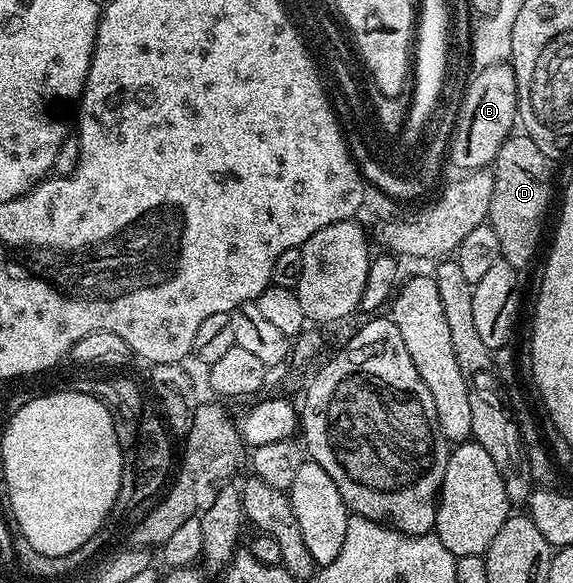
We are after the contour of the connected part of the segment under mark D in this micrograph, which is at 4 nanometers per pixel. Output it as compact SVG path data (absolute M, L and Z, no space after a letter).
M524 132L514 133L499 148L491 163L493 195L489 209L488 225L499 236L499 248L504 261L521 272L537 254L541 242L541 221L549 210L549 197L553 194L551 159L539 152L539 144Z

